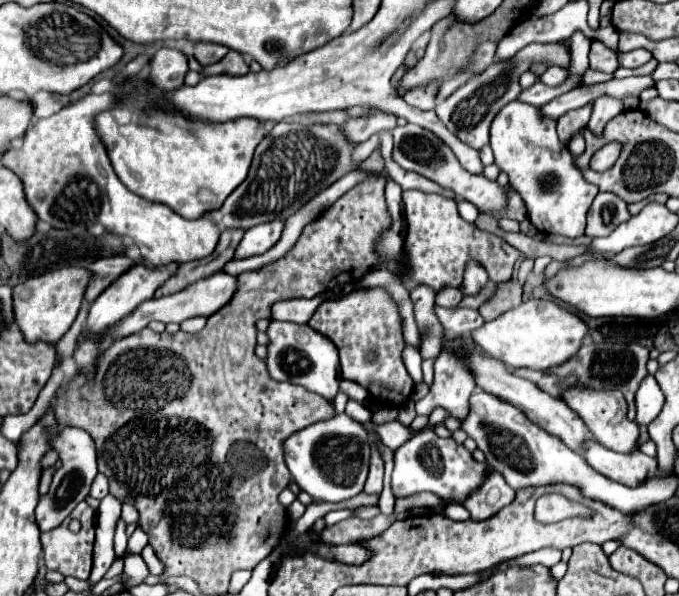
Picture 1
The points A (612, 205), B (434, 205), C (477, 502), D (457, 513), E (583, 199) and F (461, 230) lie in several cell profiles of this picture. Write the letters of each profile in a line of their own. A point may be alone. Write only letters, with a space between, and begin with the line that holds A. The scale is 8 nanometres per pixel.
A
B F
C
D
E

